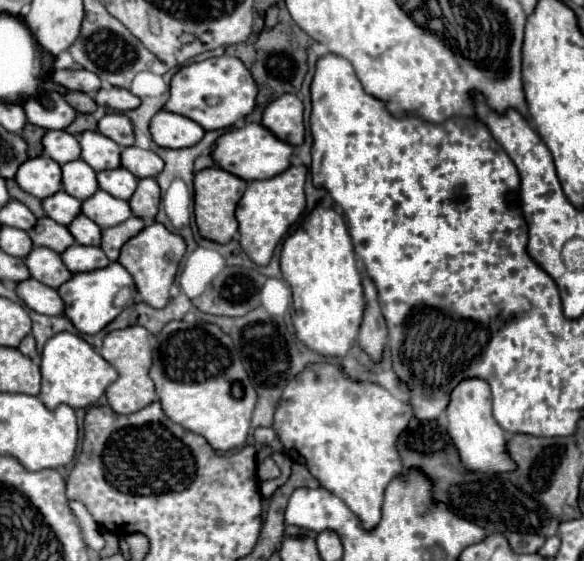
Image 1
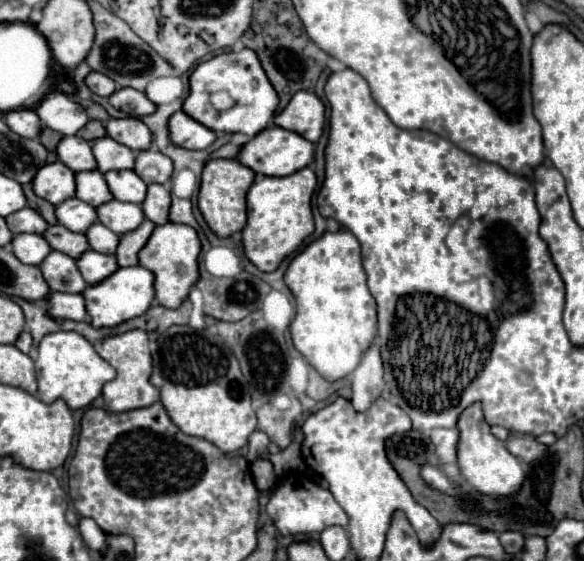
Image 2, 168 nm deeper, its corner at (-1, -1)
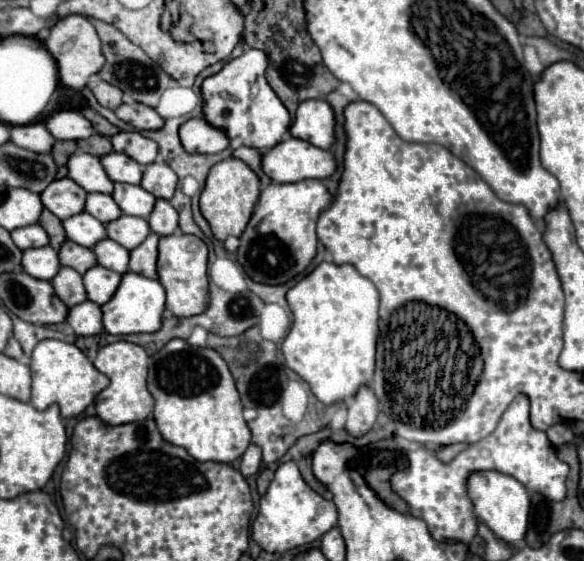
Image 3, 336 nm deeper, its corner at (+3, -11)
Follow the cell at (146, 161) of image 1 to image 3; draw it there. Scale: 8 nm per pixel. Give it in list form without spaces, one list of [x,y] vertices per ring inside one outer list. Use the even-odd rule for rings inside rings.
[[[155,161],[155,163],[145,167],[141,187],[145,191],[153,193],[155,197],[171,199],[175,193],[175,187],[177,187],[177,175],[171,167],[167,167],[167,163]]]

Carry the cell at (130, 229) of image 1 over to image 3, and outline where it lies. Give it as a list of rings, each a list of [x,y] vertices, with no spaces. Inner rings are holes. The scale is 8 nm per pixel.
[[[149,233],[147,239],[131,251],[129,271],[139,273],[143,277],[157,279],[157,267],[155,267],[155,263],[157,263],[157,241],[159,241],[159,237],[155,233]]]

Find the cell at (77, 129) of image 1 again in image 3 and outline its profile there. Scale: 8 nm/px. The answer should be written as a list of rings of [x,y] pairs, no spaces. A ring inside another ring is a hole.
[[[91,135],[91,139],[81,139],[81,141],[77,141],[77,147],[81,151],[91,153],[91,155],[97,155],[97,157],[107,155],[107,153],[113,151],[109,137],[103,137],[103,135]]]

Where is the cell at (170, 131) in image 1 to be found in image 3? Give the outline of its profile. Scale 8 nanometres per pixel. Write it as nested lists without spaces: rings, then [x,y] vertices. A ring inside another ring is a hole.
[[[189,119],[179,127],[179,139],[187,153],[219,153],[229,145],[229,139],[205,119]]]

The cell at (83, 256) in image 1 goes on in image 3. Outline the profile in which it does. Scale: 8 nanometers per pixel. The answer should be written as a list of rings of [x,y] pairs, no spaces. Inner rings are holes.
[[[93,265],[83,275],[83,285],[85,285],[87,297],[97,305],[103,305],[111,299],[111,295],[115,293],[119,281],[121,281],[119,273],[115,273],[111,269],[105,269],[101,265]]]

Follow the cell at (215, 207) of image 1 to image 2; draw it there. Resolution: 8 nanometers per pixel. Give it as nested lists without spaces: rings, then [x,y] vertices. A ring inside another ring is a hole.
[[[211,159],[205,165],[199,189],[199,209],[215,235],[229,237],[245,227],[247,223],[245,195],[253,181],[255,181],[255,171],[245,167],[237,159]]]

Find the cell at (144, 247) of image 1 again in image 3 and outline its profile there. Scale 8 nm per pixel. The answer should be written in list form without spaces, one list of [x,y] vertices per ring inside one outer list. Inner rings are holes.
[[[173,233],[159,239],[159,259],[157,259],[159,283],[167,293],[167,311],[175,317],[191,317],[207,307],[207,245],[195,237],[185,233]]]

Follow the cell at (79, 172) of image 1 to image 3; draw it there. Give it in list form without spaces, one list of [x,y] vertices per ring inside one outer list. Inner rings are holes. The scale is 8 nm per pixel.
[[[89,193],[85,201],[85,211],[101,223],[109,223],[121,215],[119,205],[111,199],[111,195],[105,193]]]

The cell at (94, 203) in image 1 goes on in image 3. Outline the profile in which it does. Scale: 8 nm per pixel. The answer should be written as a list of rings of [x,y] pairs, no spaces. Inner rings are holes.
[[[121,215],[115,221],[109,221],[105,225],[107,237],[123,245],[125,249],[135,249],[143,239],[151,233],[149,223],[143,217],[131,217],[131,215]]]

